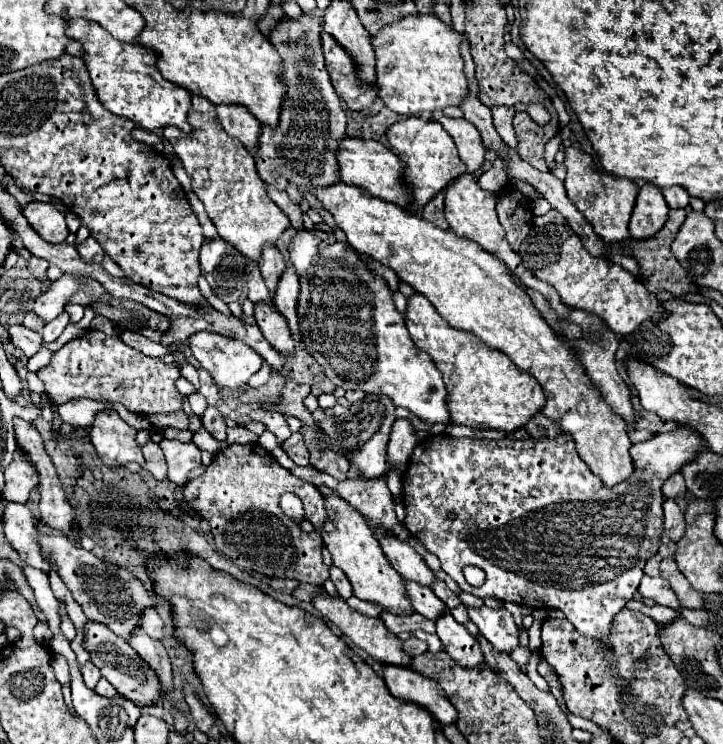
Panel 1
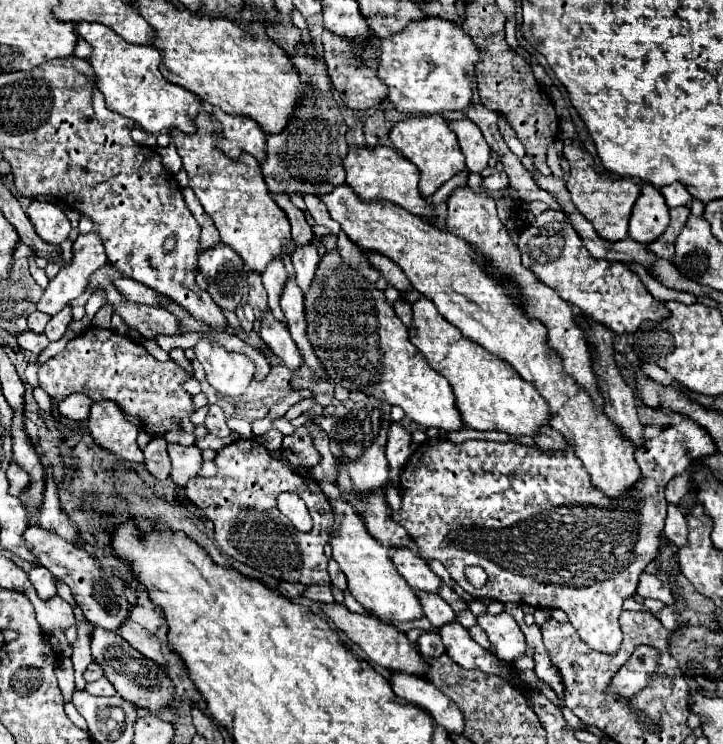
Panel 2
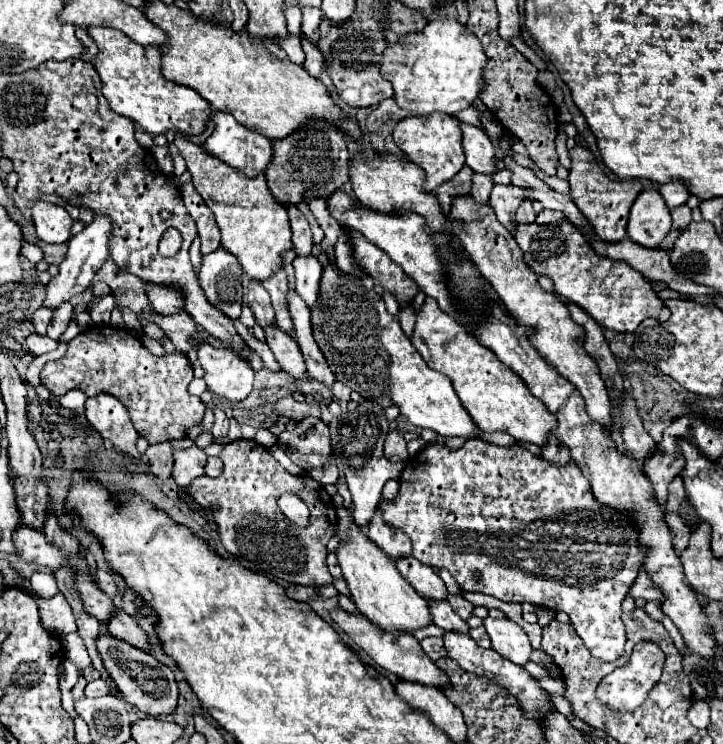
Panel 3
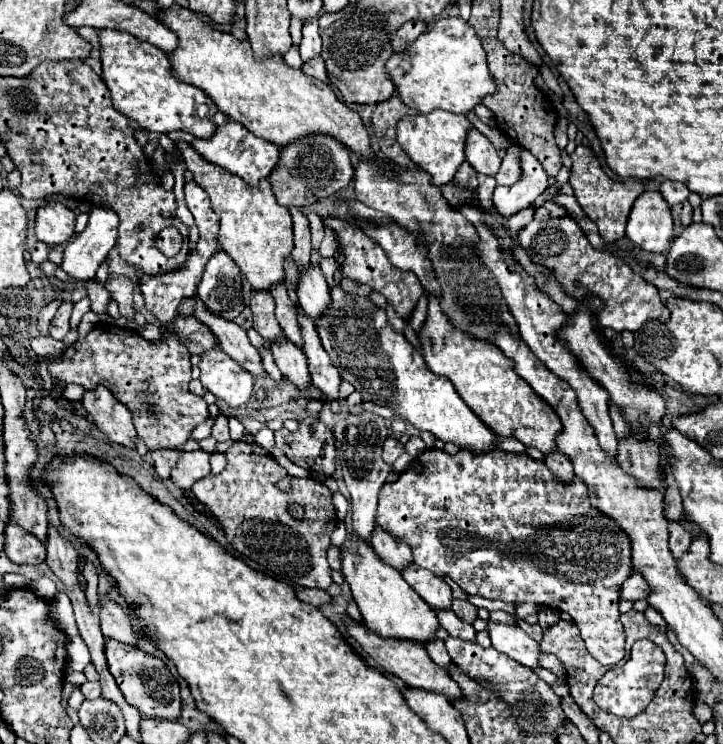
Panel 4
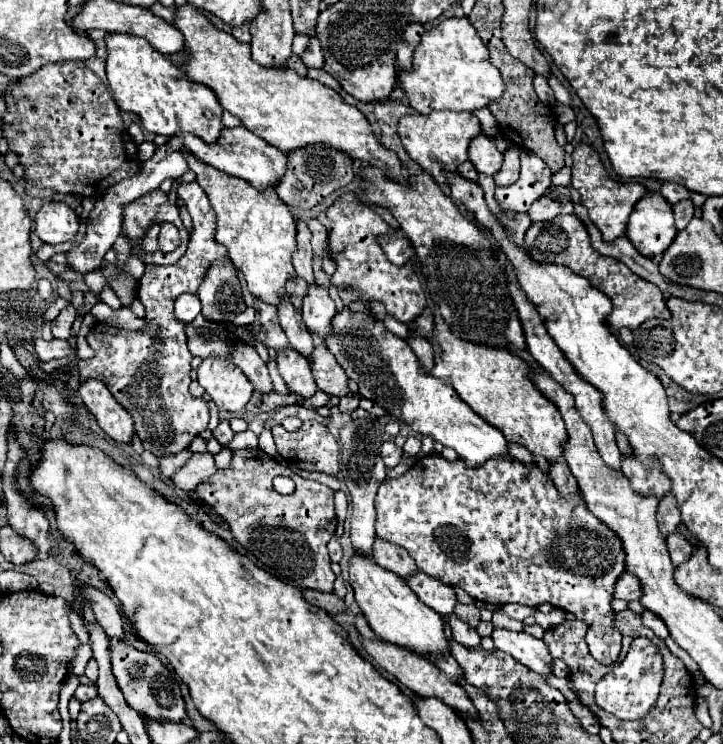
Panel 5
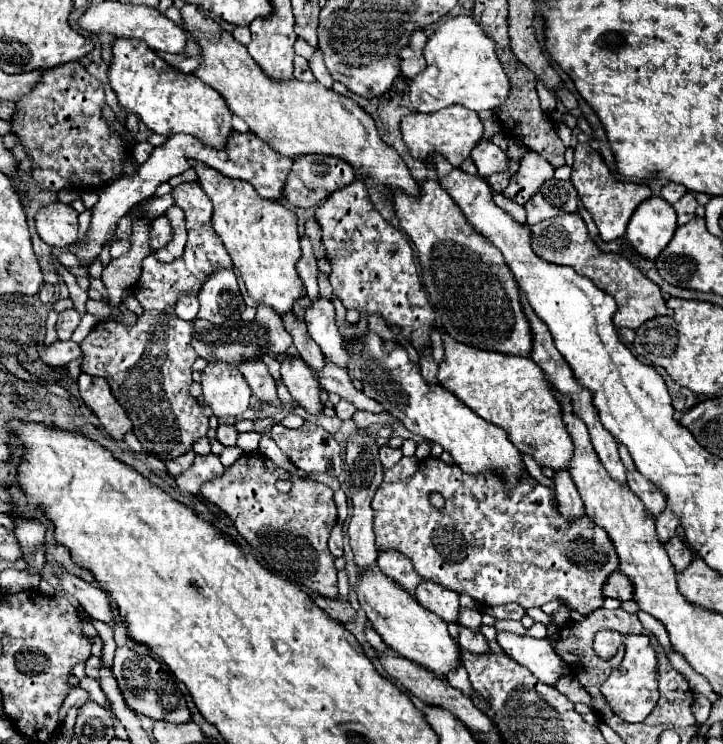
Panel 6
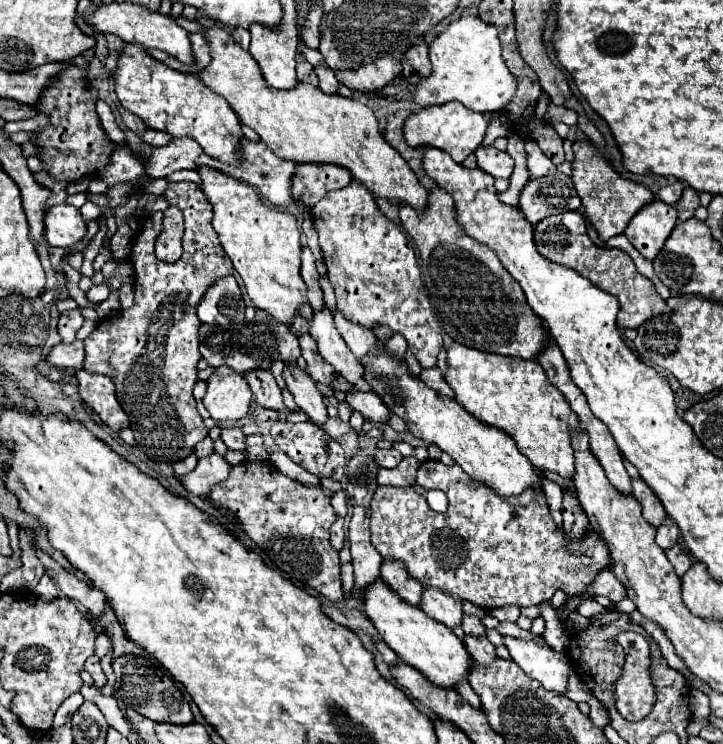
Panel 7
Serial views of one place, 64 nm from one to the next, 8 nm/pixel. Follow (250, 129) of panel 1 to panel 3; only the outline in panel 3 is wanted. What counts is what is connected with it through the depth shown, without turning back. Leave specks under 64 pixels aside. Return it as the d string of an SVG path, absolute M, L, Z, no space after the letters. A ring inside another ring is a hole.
M214 112L214 114L212 114L212 120L214 120L214 124L216 124L216 126L214 126L214 132L212 132L212 134L206 138L206 142L202 144L202 148L204 148L210 156L214 156L214 158L222 160L224 164L228 164L228 166L244 172L244 174L250 176L250 178L266 172L266 168L268 168L268 164L270 164L270 160L272 160L272 154L274 154L272 142L270 142L268 138L264 138L262 134L256 134L256 132L252 132L250 128L238 124L230 114L224 114L224 112Z

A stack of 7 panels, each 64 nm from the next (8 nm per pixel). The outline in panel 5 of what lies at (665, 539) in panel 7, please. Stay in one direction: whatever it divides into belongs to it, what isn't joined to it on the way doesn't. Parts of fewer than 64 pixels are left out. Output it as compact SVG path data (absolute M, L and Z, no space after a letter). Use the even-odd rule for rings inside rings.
M666 494L666 498L660 502L656 518L658 518L658 530L664 536L676 532L676 528L680 526L680 512L676 508L676 502L674 502L672 494Z

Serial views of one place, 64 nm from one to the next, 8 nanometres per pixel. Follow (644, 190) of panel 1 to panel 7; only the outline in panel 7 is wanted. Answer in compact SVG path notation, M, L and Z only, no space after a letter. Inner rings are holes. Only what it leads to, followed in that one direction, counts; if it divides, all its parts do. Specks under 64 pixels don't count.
M654 200L630 220L624 236L646 260L654 260L676 226L676 220L674 206L664 204L662 200Z

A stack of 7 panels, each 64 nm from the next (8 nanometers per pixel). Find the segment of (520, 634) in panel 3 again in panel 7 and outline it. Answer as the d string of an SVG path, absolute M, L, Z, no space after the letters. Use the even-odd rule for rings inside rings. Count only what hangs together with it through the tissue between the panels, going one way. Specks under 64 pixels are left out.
M506 636L504 646L510 650L512 660L534 680L538 680L546 690L566 694L568 676L574 672L566 654L546 648L536 642L524 642Z

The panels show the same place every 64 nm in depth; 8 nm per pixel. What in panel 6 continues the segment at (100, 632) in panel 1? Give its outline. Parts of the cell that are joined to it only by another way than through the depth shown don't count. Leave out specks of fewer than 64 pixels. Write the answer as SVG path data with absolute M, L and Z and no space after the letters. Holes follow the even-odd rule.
M118 648L114 656L112 672L118 680L118 688L122 690L126 706L132 708L136 714L148 716L152 720L164 720L170 724L190 722L190 710L186 706L184 694L180 692L176 680L170 678L168 670L152 656L140 656L128 648Z

